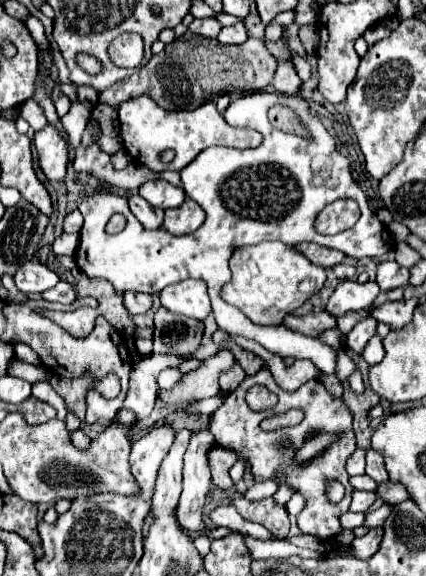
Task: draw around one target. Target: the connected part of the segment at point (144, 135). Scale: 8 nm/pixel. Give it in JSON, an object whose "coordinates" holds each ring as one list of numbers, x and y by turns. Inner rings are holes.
{"coordinates":[[149,96,133,98,119,106,119,122,121,122,121,138,125,150,131,154,131,158,139,164,145,164,153,172,163,170,183,170,195,156,209,148,209,146,229,146,229,148,257,148,261,144,261,134,257,130,247,128,233,128,229,126,223,116,217,112,213,102,207,102,191,112,167,112],[165,150,173,150,175,158,173,162,161,162,161,154]]}

